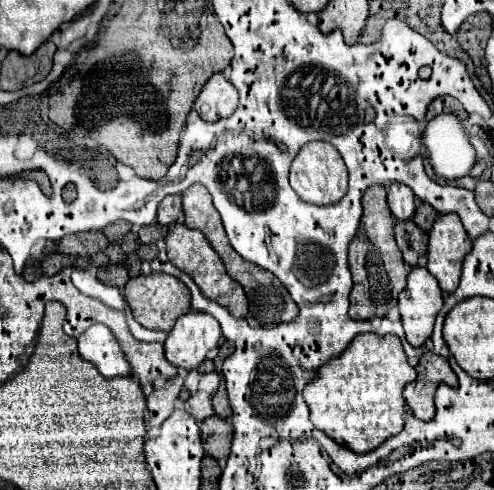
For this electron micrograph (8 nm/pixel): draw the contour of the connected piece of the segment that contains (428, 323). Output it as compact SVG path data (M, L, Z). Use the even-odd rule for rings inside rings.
M416 265L408 273L406 289L398 295L398 307L406 341L414 347L422 345L430 337L434 319L442 309L442 291L426 267Z

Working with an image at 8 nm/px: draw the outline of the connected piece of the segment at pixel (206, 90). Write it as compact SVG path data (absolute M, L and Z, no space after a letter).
M214 73L194 101L194 109L200 113L204 121L228 117L234 113L236 107L238 107L238 91L222 73Z

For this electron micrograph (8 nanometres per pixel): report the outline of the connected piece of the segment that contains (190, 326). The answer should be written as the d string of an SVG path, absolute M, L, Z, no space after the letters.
M188 311L182 317L178 317L174 329L168 333L168 339L164 343L164 351L166 351L166 359L182 369L196 369L208 355L210 349L214 349L218 345L220 339L220 323L216 323L216 319L208 313L202 311Z

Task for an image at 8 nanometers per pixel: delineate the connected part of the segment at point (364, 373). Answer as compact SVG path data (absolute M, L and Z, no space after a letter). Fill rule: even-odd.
M356 335L338 359L328 359L316 373L318 375L304 387L304 401L310 407L310 421L316 429L356 453L372 451L384 443L386 437L402 431L406 407L402 389L408 381L416 379L416 371L408 365L396 335Z

